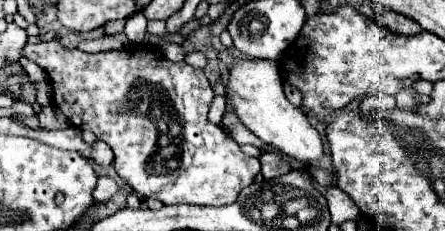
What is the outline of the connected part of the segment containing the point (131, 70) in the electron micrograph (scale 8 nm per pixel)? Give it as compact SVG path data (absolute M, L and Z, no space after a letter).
M56 39L36 45L26 43L24 57L48 73L52 81L52 99L68 121L82 131L92 131L114 149L114 167L118 175L142 197L160 199L164 205L188 203L222 207L234 203L240 189L250 185L260 173L260 161L242 153L238 143L220 125L208 121L214 93L202 69L194 69L184 61L172 63L144 45L128 51L90 55L80 49L68 51Z

